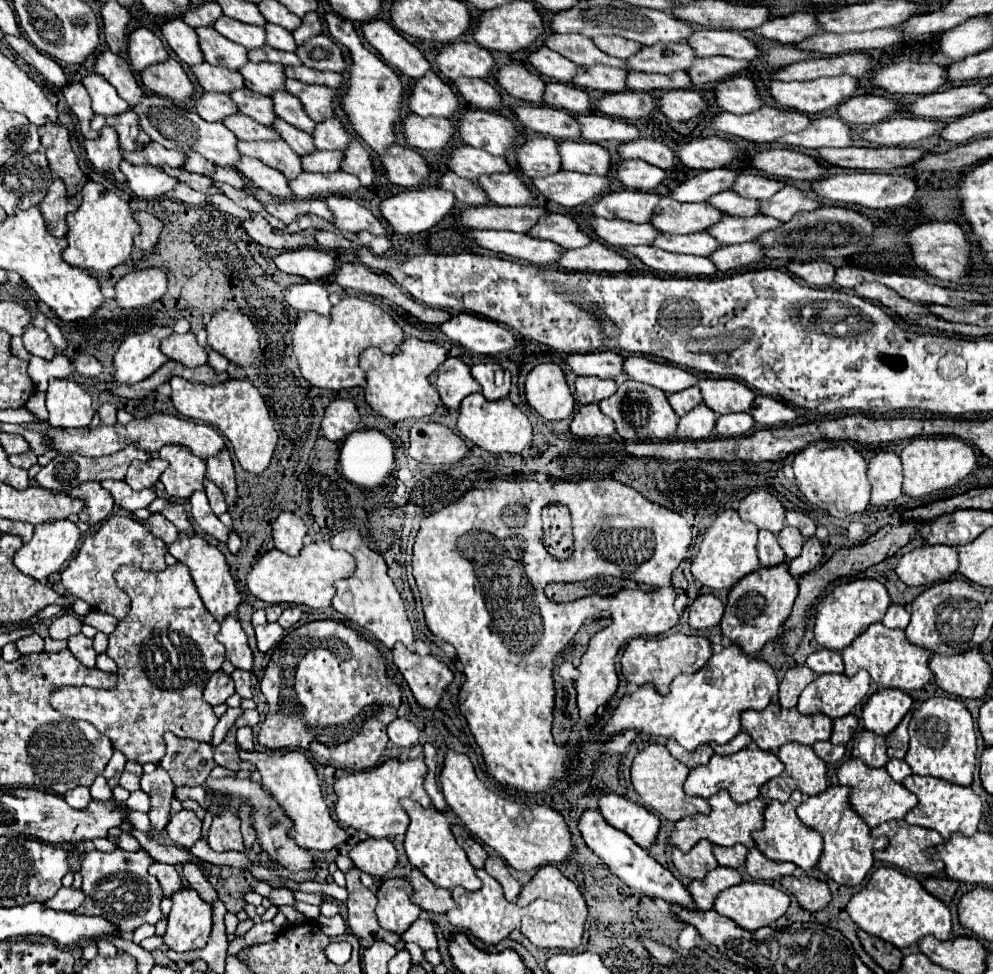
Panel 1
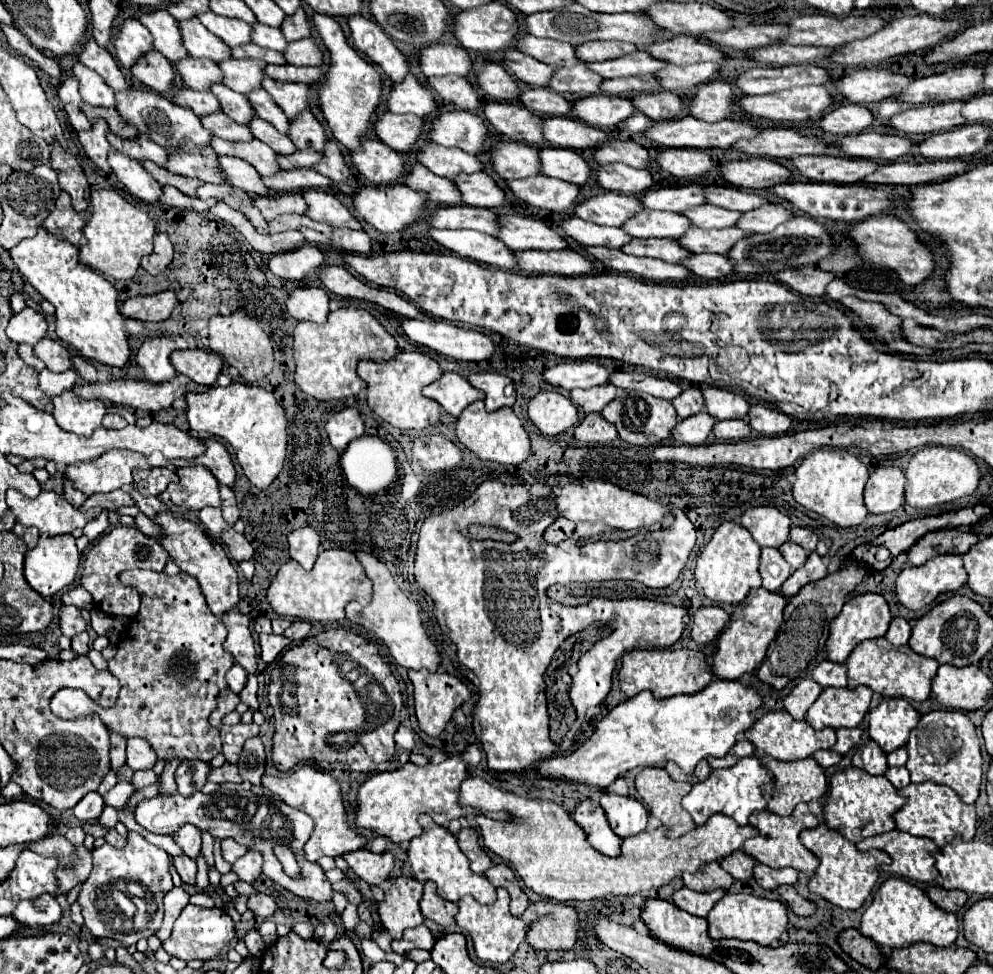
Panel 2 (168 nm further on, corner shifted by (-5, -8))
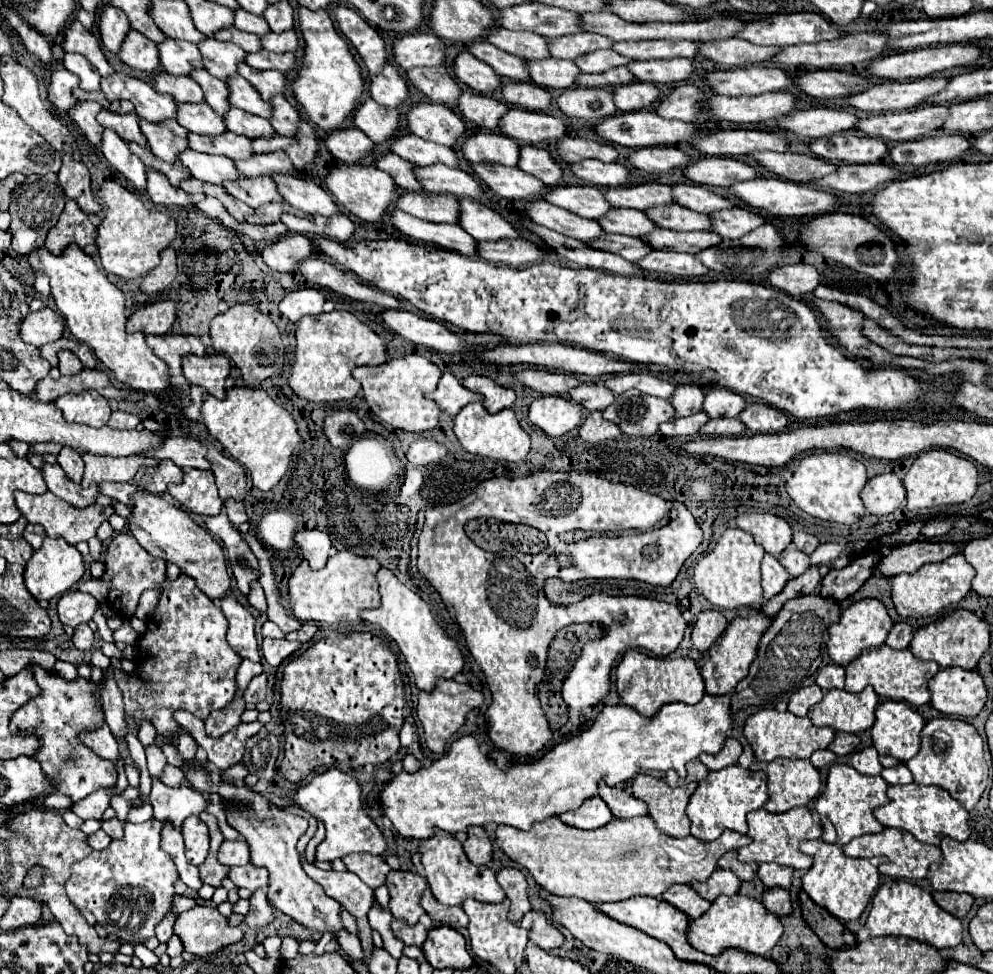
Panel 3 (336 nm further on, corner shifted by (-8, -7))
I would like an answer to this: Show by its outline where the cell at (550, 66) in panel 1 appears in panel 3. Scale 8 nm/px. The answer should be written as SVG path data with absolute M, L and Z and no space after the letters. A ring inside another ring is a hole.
M473 41L467 51L487 63L497 75L501 77L507 77L507 79L513 79L513 81L529 81L527 77L527 69L523 65L523 59L521 57L515 57L515 55L509 55L501 49L497 49L495 45L487 43L487 41Z

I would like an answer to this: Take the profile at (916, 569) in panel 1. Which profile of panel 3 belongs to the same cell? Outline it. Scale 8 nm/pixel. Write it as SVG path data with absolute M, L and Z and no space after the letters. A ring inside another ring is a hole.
M955 553L939 563L925 563L919 571L907 575L895 575L891 579L891 601L901 617L933 617L945 607L959 603L971 591L971 579L975 577L975 569L965 561L963 553Z

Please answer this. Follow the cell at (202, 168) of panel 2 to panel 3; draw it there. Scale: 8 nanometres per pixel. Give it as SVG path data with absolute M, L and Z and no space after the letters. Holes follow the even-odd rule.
M139 119L139 127L153 155L157 155L163 161L177 161L179 153L187 149L187 131L177 121L163 121L157 125Z

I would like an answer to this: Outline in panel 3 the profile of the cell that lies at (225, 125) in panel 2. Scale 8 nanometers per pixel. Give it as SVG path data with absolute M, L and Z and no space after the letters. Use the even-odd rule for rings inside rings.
M177 103L177 123L189 133L219 135L227 131L223 117L219 117L207 103Z

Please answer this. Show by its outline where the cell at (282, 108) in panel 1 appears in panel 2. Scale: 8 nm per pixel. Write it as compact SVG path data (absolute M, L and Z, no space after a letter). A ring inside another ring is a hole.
M256 90L256 92L248 94L248 100L252 102L252 108L256 110L256 116L270 122L282 134L288 134L290 120L284 114L284 110L280 110L280 106L276 106L276 102L270 98L270 94L266 90Z

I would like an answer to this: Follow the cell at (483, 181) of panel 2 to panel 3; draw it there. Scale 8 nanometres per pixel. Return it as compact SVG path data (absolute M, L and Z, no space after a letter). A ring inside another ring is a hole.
M447 165L417 167L415 177L427 193L453 195L457 199L463 199L463 197L479 199L483 195L481 185L473 179L471 173L461 171L461 169L453 169Z

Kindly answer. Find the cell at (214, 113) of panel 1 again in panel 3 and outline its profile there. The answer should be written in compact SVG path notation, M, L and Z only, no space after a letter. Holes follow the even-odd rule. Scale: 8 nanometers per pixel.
M159 71L153 75L153 87L155 91L171 95L175 101L181 103L201 103L203 101L203 91L191 77L183 75L169 75L165 71Z

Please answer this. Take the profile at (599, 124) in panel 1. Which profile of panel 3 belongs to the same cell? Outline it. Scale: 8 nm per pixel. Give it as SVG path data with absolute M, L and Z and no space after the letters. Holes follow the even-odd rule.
M519 107L509 109L501 121L499 129L503 135L517 139L521 143L555 143L559 137L567 135L563 119L545 113L533 113Z

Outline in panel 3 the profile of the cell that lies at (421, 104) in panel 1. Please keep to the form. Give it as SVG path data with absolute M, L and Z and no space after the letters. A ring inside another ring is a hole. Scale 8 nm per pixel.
M385 63L379 75L369 75L369 93L385 107L399 107L409 97L405 79L391 63Z

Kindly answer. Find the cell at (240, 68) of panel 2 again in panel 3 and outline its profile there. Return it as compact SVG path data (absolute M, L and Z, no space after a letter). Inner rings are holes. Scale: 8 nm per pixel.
M205 37L199 45L201 57L203 57L203 67L219 79L227 79L231 73L237 73L235 65L243 61L245 51L241 47L237 47L235 43L223 43L217 41L215 37Z

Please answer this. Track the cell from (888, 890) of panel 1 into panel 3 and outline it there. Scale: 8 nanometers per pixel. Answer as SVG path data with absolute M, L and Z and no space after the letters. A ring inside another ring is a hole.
M903 879L885 881L873 897L865 925L871 937L901 935L901 937L917 939L921 943L929 943L935 949L947 949L947 947L957 947L961 943L963 925L959 919L963 919L969 913L971 905L973 905L973 897L965 893L933 893L931 897L931 893L923 891L917 885L911 885L909 881ZM953 915L959 919L955 919Z

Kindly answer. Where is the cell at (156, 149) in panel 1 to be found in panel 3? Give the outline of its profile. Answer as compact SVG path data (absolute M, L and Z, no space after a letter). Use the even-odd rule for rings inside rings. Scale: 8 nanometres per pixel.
M101 109L101 113L97 115L97 121L99 121L103 127L113 127L115 133L117 133L121 139L125 139L125 141L135 141L135 143L147 147L147 141L145 141L145 137L143 137L143 133L139 131L139 119L137 119L135 113L119 115L119 113Z

